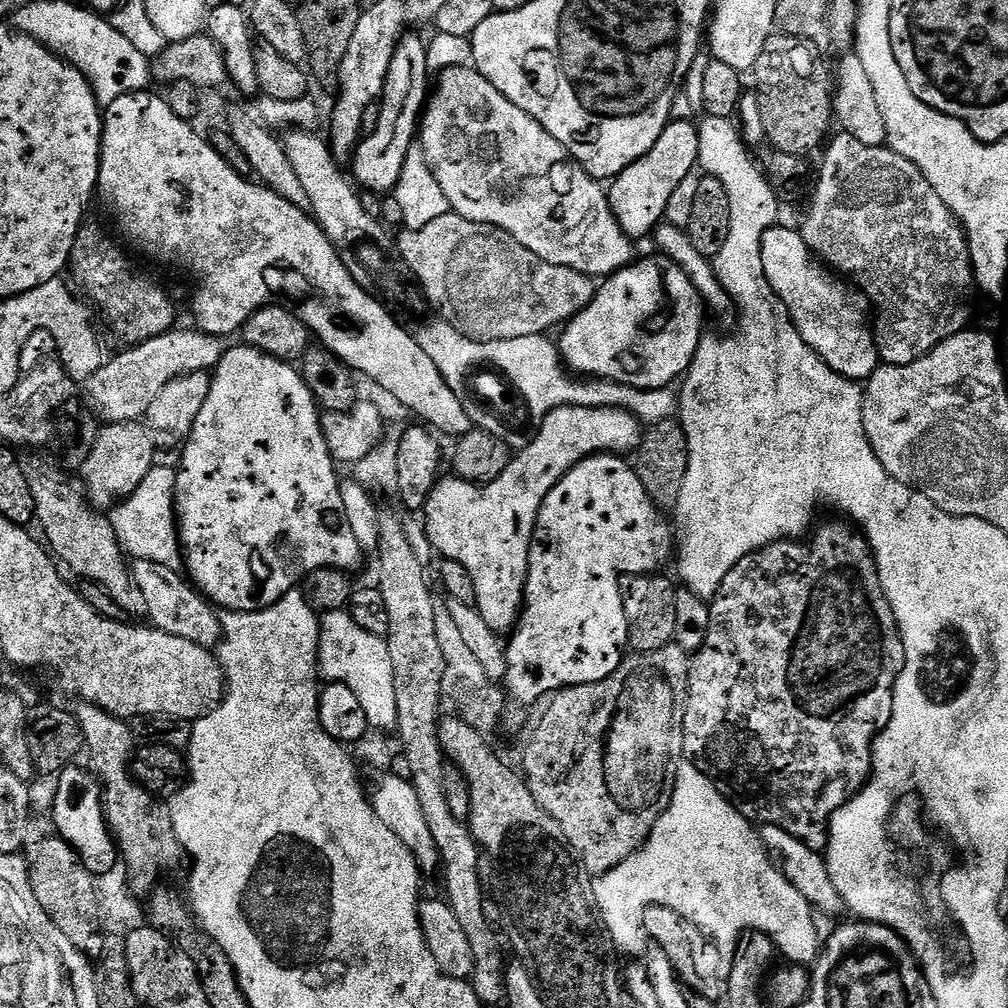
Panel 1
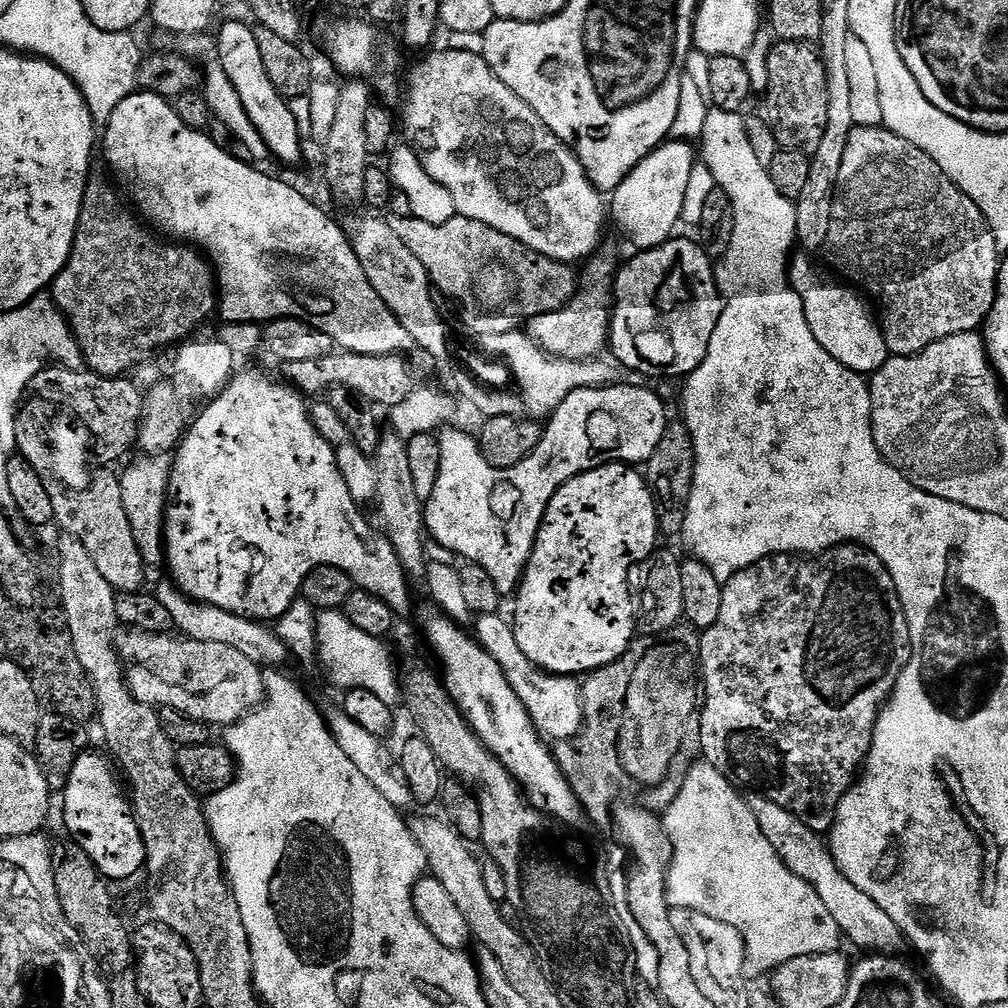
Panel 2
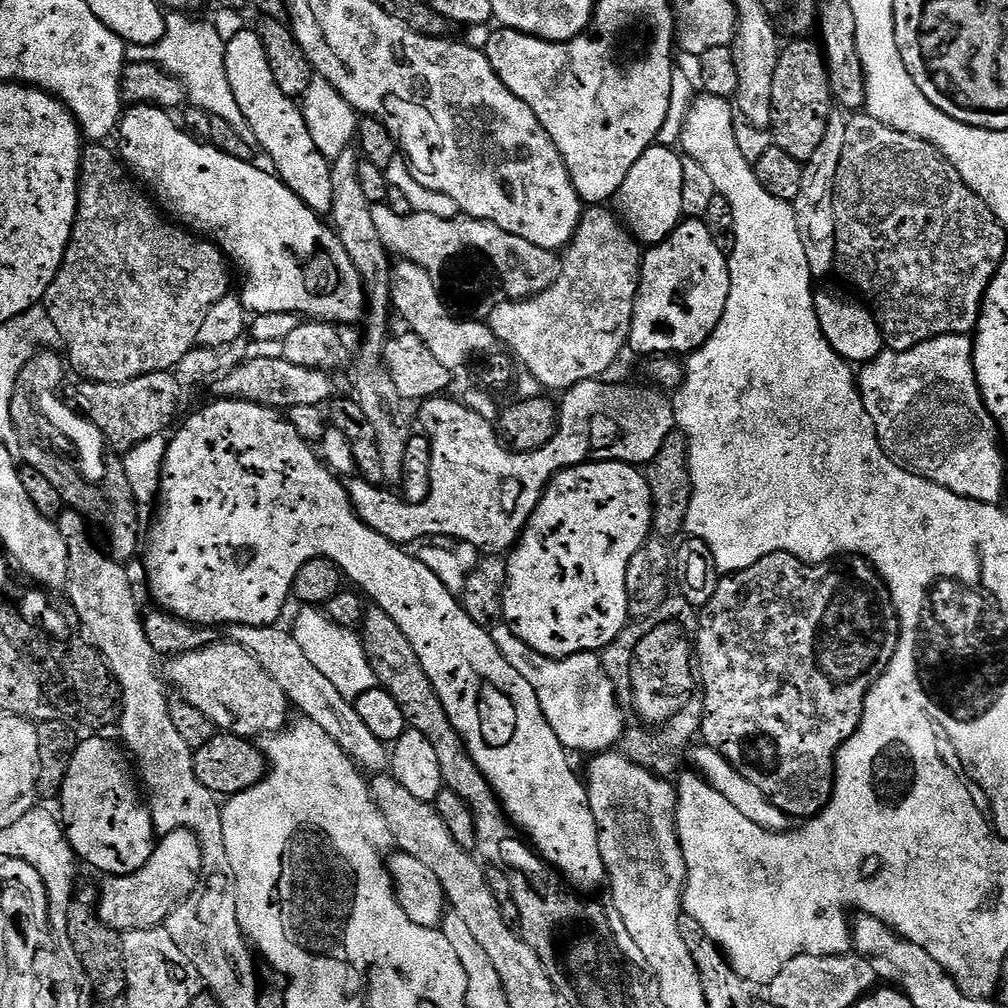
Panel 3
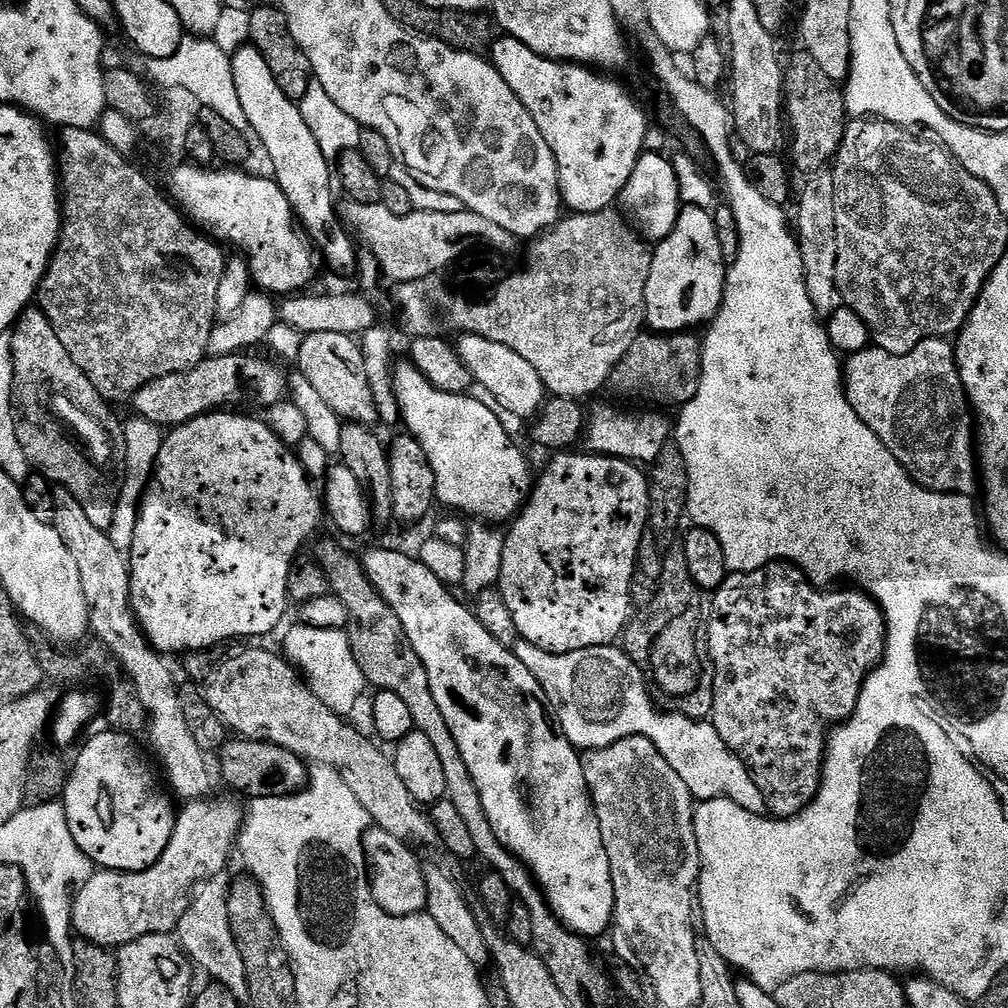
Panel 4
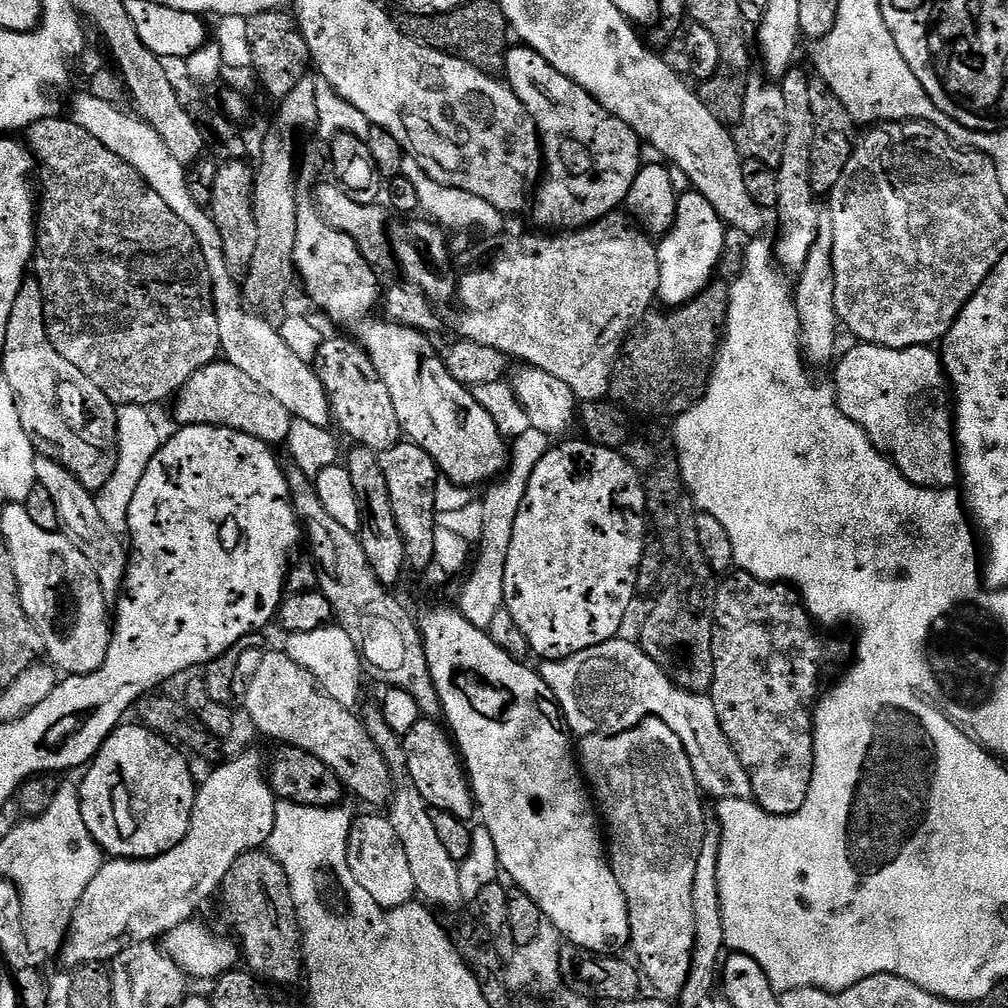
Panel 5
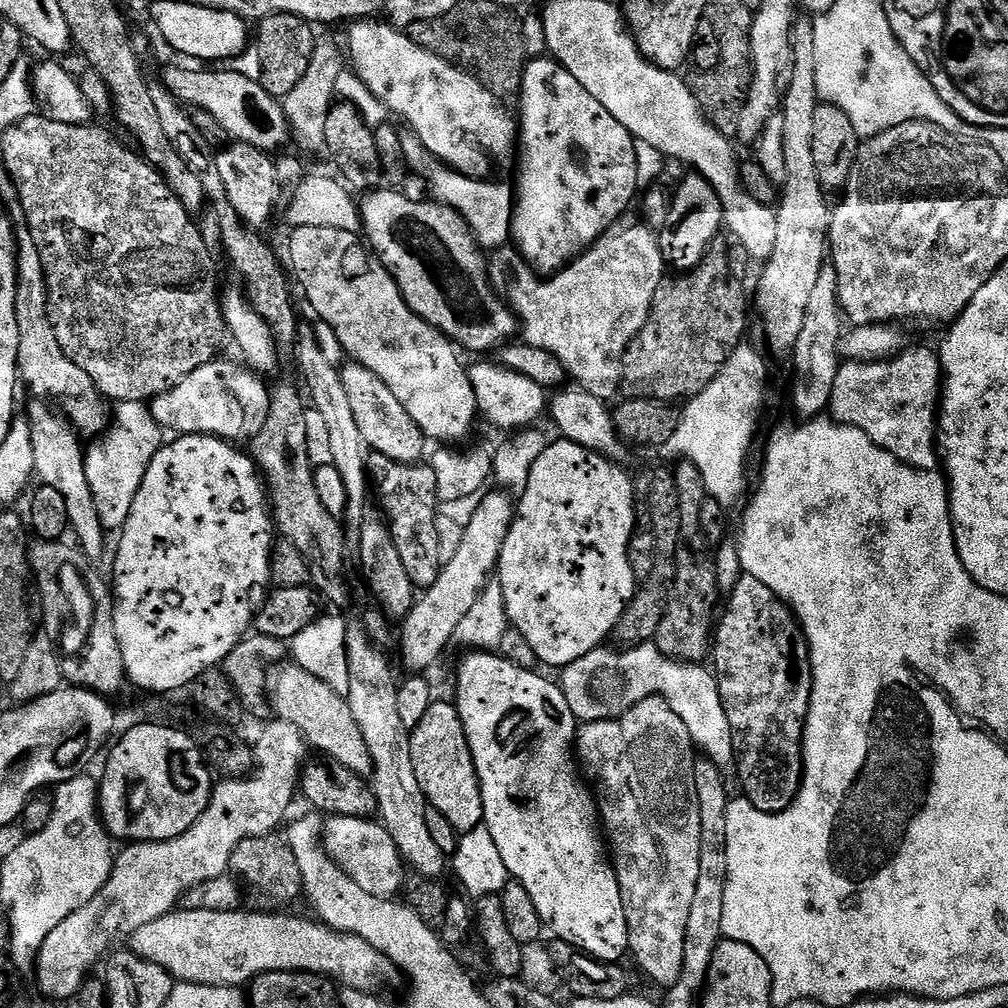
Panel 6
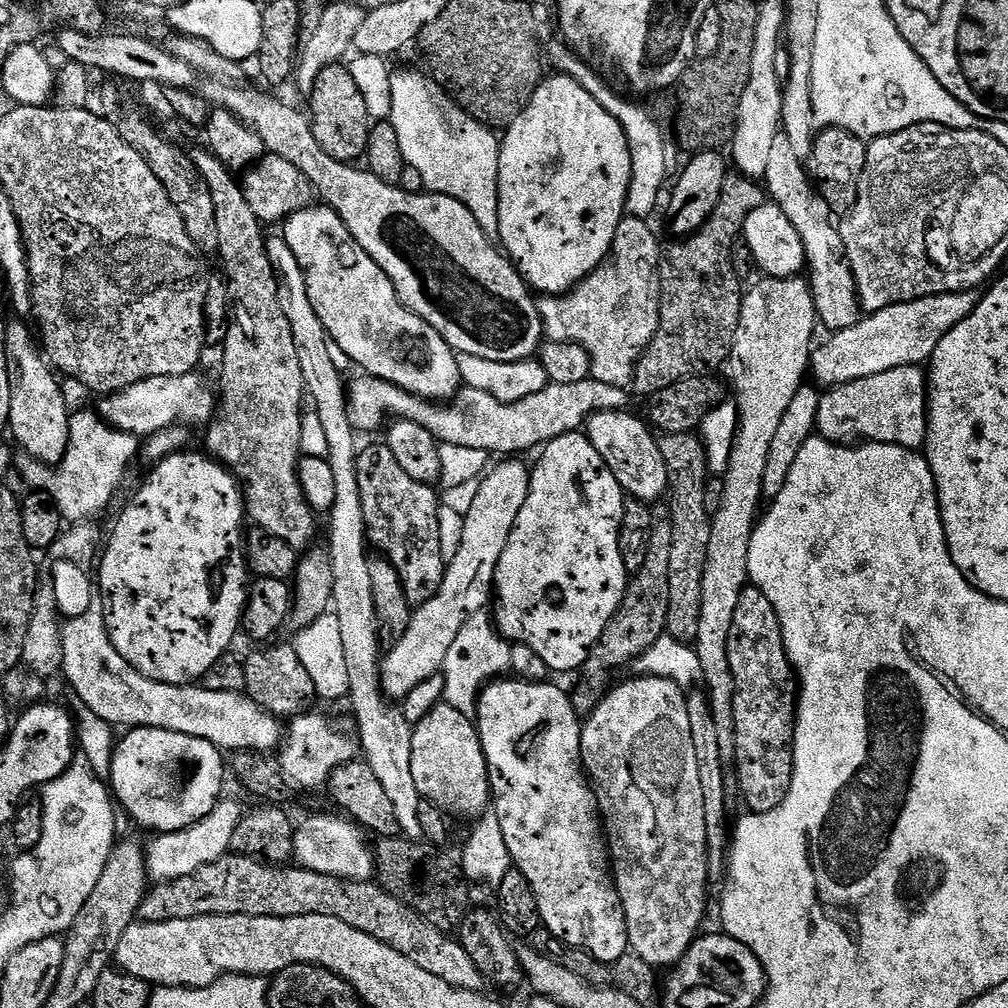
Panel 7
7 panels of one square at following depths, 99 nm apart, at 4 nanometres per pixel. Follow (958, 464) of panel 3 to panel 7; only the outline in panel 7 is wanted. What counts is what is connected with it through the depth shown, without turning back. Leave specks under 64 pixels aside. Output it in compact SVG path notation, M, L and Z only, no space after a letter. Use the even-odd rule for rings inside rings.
M911 364L886 370L886 374L870 374L870 378L855 380L825 391L820 398L816 432L831 444L855 445L857 442L897 444L903 448L920 450L928 438L928 377L923 367Z

